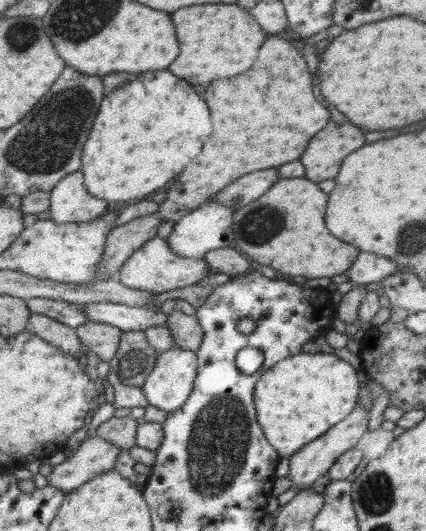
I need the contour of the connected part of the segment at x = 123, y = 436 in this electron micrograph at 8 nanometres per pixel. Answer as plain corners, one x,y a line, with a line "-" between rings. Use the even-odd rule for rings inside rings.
113,416
96,429
96,436
101,436
118,448
131,449
136,445
138,426
138,422
132,416

